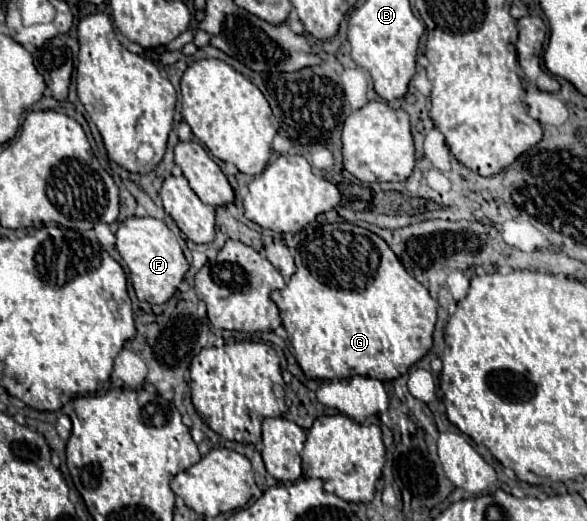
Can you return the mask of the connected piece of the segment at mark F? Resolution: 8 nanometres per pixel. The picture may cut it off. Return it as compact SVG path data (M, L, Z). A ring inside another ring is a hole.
M170 215L164 219L127 218L119 224L117 230L117 250L125 260L131 276L131 284L139 300L149 304L165 304L185 278L189 270L189 262L181 247L187 247L181 238L181 231Z

